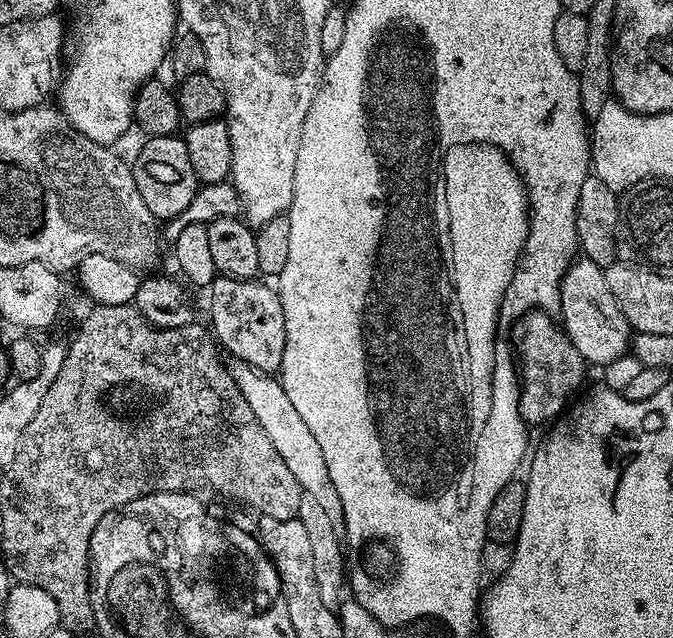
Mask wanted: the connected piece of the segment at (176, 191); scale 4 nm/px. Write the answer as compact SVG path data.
M179 135L149 136L143 141L136 161L131 161L132 177L138 186L138 194L142 194L142 202L146 202L146 210L157 221L167 222L194 202L194 194L198 181L190 166L190 156L186 154L186 146Z

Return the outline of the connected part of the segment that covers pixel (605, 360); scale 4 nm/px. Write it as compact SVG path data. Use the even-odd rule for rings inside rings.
M576 258L569 263L564 275L560 277L559 312L568 341L589 365L605 366L629 355L634 330L628 324L626 314L622 314L614 294L610 294L606 286L604 269L594 262Z

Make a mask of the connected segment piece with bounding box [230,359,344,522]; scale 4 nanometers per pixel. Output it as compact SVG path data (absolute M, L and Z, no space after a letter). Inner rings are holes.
M233 359L230 364L230 371L238 390L242 390L242 398L250 402L250 410L254 410L254 418L258 418L258 426L266 430L266 438L274 442L274 450L282 454L282 462L290 469L290 474L298 478L301 493L318 498L322 502L322 510L334 522L343 521L344 511L340 508L340 499L334 490L334 482L330 482L330 474L326 470L326 460L322 458L322 448L314 439L314 434L302 422L298 412L286 398L286 390L282 390L279 379L275 375L260 372L249 364Z

